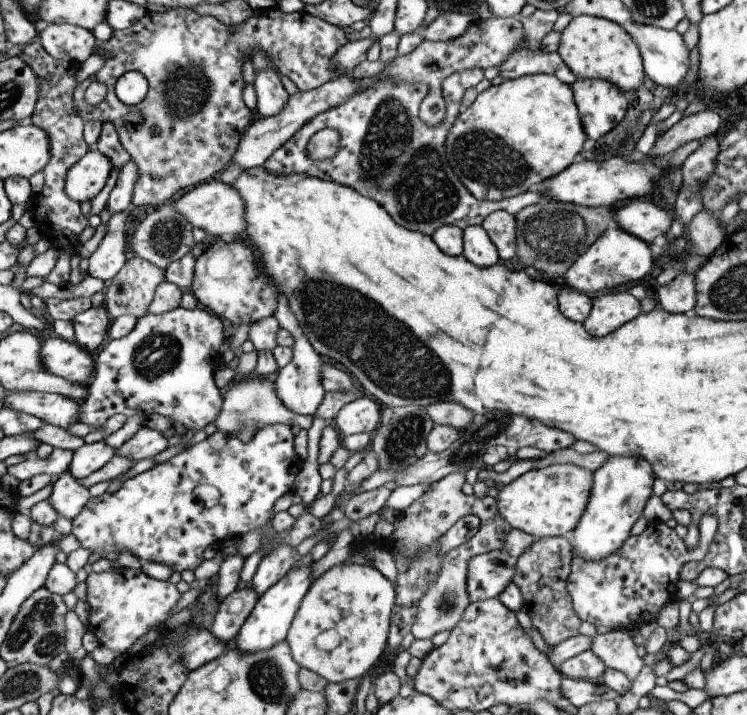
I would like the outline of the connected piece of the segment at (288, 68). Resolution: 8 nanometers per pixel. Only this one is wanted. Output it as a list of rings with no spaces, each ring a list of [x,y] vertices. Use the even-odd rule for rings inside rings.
[[[277,6],[269,10],[252,10],[251,16],[233,30],[227,25],[222,25],[213,16],[197,14],[190,8],[167,8],[162,13],[147,11],[131,26],[123,30],[114,30],[108,40],[97,42],[95,53],[104,60],[103,67],[74,88],[72,106],[83,121],[99,120],[115,127],[121,146],[136,164],[138,175],[132,190],[132,205],[153,209],[177,199],[191,187],[217,178],[231,163],[239,139],[251,124],[251,111],[241,100],[245,84],[241,65],[250,60],[254,47],[266,51],[268,66],[279,76],[287,76],[299,91],[308,91],[346,74],[344,68],[331,64],[331,57],[347,42],[345,36],[339,27],[308,15],[303,10],[284,13]],[[127,71],[140,72],[148,82],[148,91],[143,100],[135,106],[119,102],[114,93],[115,81]],[[93,80],[105,84],[106,95],[100,103],[91,106],[83,101],[83,92]],[[132,111],[140,114],[142,123],[138,129],[126,132],[123,122]]]

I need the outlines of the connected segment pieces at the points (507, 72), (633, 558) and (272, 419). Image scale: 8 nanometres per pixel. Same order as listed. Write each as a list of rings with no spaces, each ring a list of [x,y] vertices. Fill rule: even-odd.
[[[522,40],[518,49],[499,65],[498,74],[506,81],[535,73],[553,75],[568,85],[575,82],[576,79],[576,76],[565,66],[562,58],[555,51],[541,54],[539,48],[535,54],[531,54],[526,40]]]
[[[703,515],[699,519],[699,539],[697,545],[690,551],[683,541],[677,537],[675,531],[665,525],[663,521],[651,521],[638,535],[631,535],[615,553],[608,554],[598,561],[584,561],[575,558],[573,553],[570,561],[570,573],[566,580],[566,591],[572,600],[572,607],[581,622],[589,622],[597,626],[608,626],[613,630],[625,630],[648,623],[657,618],[659,609],[665,602],[676,599],[676,582],[679,578],[679,569],[687,561],[698,561],[705,556],[708,544],[716,531],[718,522],[711,515]]]
[[[253,375],[249,377],[235,377],[232,386],[222,395],[220,411],[217,413],[212,424],[216,430],[224,432],[226,435],[234,436],[241,442],[247,442],[255,432],[265,425],[273,423],[298,424],[299,428],[309,428],[312,416],[296,415],[294,412],[286,409],[281,402],[275,390],[273,390],[272,379],[262,379]]]

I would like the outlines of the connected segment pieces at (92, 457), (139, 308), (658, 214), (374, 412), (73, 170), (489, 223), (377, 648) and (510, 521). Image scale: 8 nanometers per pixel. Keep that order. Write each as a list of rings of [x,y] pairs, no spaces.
[[[97,441],[96,443],[83,445],[72,452],[67,472],[75,479],[85,478],[91,473],[97,473],[99,468],[107,464],[114,455],[114,449]]]
[[[138,256],[125,260],[121,270],[103,290],[103,307],[112,321],[121,315],[138,319],[148,312],[154,290],[164,280],[164,270]]]
[[[631,199],[623,208],[613,211],[613,224],[648,245],[666,234],[671,221],[670,211],[645,200]]]
[[[361,396],[344,404],[331,423],[340,437],[355,433],[372,434],[380,424],[381,409],[382,407],[373,399]]]
[[[90,149],[67,170],[63,190],[75,202],[90,201],[105,186],[111,170],[108,158]]]
[[[504,210],[493,211],[480,224],[489,240],[496,248],[501,260],[511,260],[515,256],[515,221],[513,215]]]
[[[341,563],[329,567],[311,582],[287,629],[285,639],[293,660],[301,668],[307,668],[325,678],[327,683],[360,680],[383,656],[393,608],[393,585],[373,565]]]
[[[563,463],[533,469],[507,485],[498,487],[496,509],[510,528],[519,529],[536,539],[561,537],[571,532],[589,500],[592,472],[580,466]]]

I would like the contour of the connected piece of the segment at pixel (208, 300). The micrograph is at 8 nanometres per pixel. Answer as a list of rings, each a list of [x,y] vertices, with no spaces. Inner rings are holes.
[[[217,238],[195,258],[188,291],[197,300],[198,306],[237,327],[273,315],[278,295],[270,278],[259,267],[251,246],[247,242],[225,238]]]

